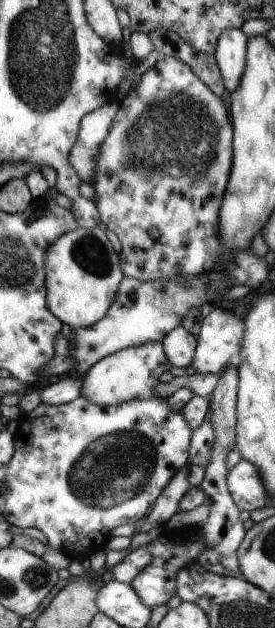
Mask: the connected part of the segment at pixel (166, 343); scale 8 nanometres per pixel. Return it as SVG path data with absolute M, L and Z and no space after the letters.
M180 325L161 342L166 350L168 361L171 361L172 365L185 368L192 365L198 345L198 338L195 334L191 334Z

